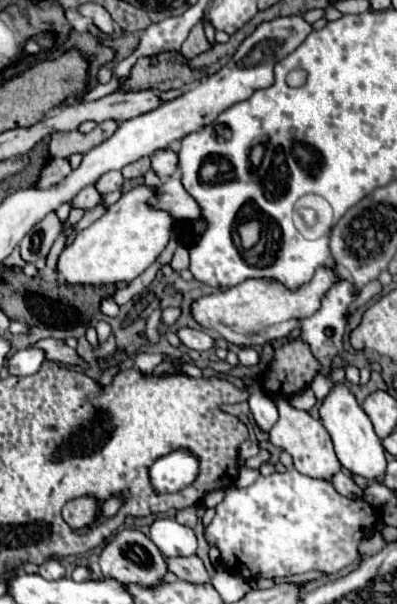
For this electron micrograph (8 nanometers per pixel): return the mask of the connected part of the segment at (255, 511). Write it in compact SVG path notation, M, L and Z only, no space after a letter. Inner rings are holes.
M286 469L284 473L272 473L268 477L260 475L250 487L244 489L228 487L224 491L224 499L216 505L216 515L210 527L206 529L206 541L208 545L216 545L220 549L226 569L246 581L256 581L260 577L292 577L308 571L338 573L356 561L358 543L368 531L374 529L376 519L378 511L364 499L348 499L328 481L306 477L296 469Z

